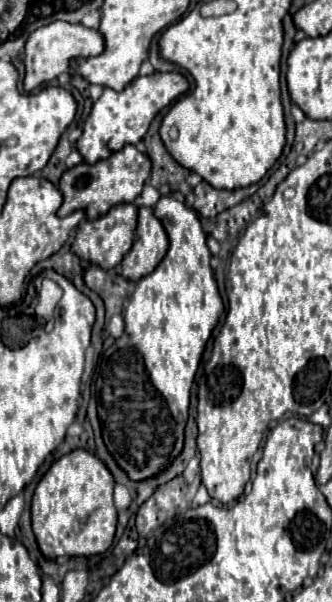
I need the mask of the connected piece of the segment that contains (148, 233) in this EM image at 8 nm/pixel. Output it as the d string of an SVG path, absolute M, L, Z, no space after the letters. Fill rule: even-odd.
M139 207L137 235L131 251L121 261L121 275L127 281L139 281L149 275L167 255L169 237L163 223L153 215L151 207Z

